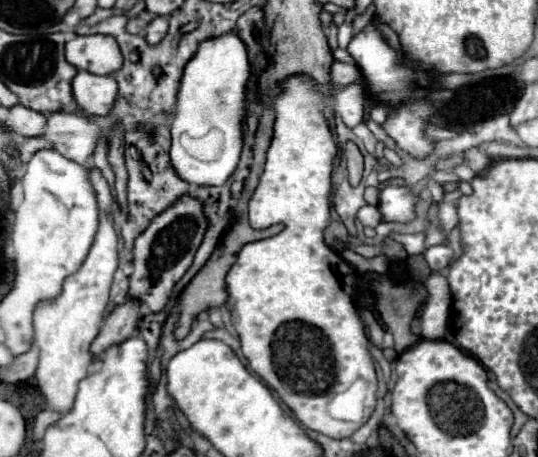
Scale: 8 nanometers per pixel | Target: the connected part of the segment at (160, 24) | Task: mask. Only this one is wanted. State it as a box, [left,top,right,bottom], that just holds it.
[145,16,169,44]

